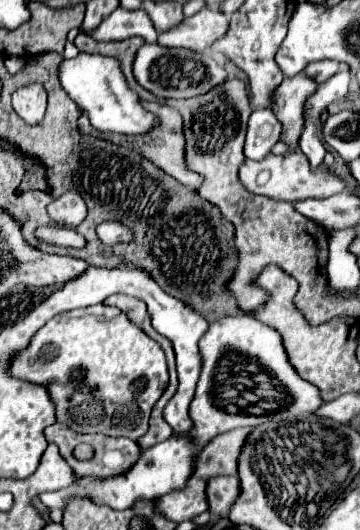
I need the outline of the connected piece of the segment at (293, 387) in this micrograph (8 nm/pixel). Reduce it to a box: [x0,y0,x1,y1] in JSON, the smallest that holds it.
[40,314,322,510]

